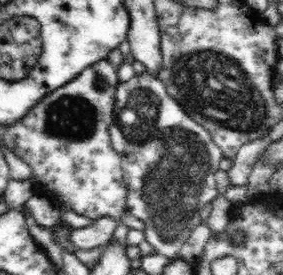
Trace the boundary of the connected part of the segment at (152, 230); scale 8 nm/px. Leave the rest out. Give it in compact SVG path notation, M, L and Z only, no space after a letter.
M148 72L143 75L135 76L129 81L119 82L117 84L114 122L110 124L109 132L112 147L121 156L123 179L127 187L126 202L128 211L146 225L144 229L146 240L154 247L157 254L176 258L178 256L177 253L179 253L181 247L183 247L183 243L189 239L191 231L201 223L201 209L210 205L211 201L220 195L220 193L217 193L217 183L213 175L219 171L219 161L221 161L221 158L224 156L221 148L212 141L211 135L208 133L207 129L201 126L201 124L198 124L188 112L183 110L181 104L177 103L177 100L173 98L172 95L169 95L169 92L165 89L165 84Z

